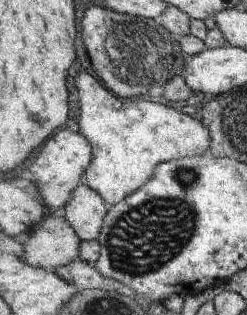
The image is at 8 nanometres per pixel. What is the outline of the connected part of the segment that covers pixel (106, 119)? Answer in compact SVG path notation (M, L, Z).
M84 73L74 78L74 86L80 110L78 132L91 148L91 161L81 182L96 191L106 206L119 203L139 189L160 163L209 152L209 130L182 111L140 98L117 97L91 75Z

